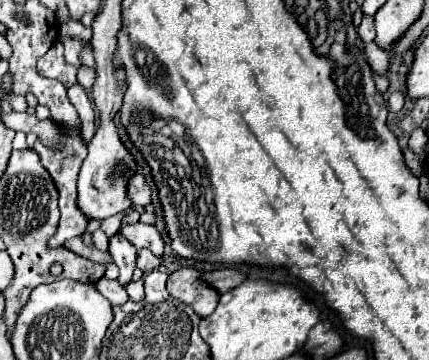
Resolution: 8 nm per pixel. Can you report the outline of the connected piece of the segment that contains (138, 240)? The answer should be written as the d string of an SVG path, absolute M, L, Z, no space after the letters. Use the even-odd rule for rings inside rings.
M133 223L133 225L123 225L121 235L125 235L137 249L149 247L155 255L163 255L163 237L155 225L145 225L145 223Z

